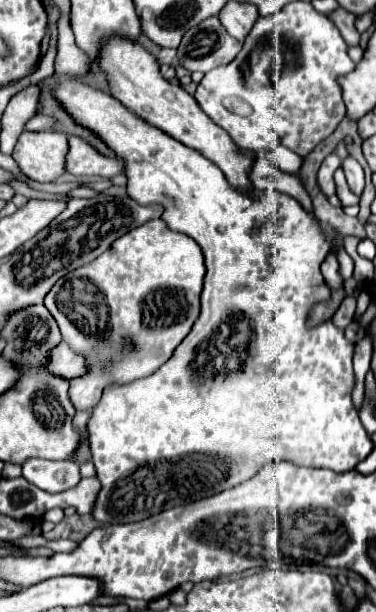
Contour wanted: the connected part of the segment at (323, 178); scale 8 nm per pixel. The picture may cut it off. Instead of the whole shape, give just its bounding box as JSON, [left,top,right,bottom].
[317,154,341,196]

